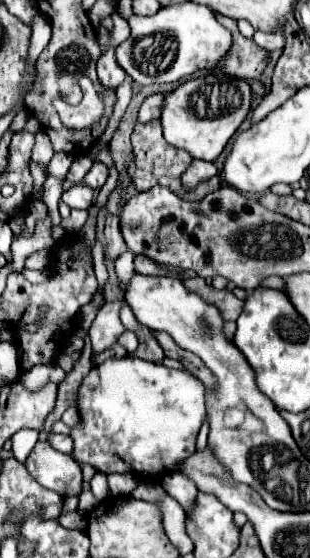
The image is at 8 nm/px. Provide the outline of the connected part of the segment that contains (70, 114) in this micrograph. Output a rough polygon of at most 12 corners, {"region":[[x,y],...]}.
{"region":[[81,78],[83,100],[77,106],[57,98],[67,128],[87,128],[103,114],[101,94]]}

